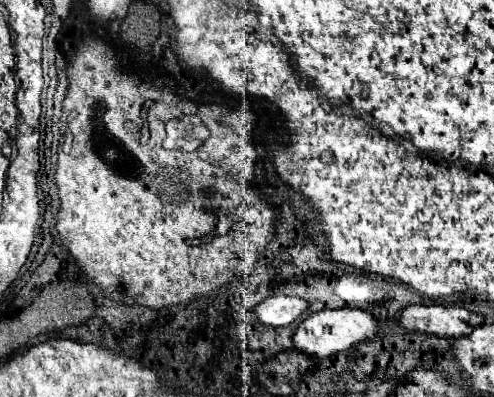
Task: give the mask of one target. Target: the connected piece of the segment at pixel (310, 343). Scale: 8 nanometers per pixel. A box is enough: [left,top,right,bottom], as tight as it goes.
[292,309,378,357]

